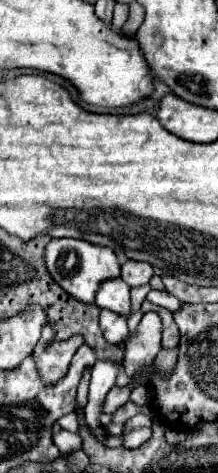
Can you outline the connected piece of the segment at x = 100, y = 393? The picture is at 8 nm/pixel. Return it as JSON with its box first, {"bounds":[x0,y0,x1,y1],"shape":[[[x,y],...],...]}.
{"bounds":[84,360,120,442],"shape":[[[98,360],[92,368],[88,404],[84,408],[84,414],[86,414],[86,424],[90,426],[90,432],[96,436],[98,442],[104,442],[108,438],[108,434],[106,434],[106,430],[100,424],[98,418],[104,412],[106,394],[116,384],[118,372],[120,372],[120,362],[118,360]]]}

